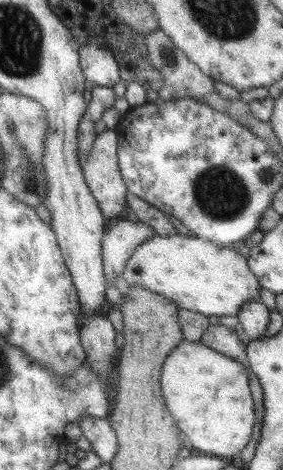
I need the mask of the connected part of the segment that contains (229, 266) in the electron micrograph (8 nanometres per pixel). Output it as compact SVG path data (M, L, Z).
M170 234L170 236L152 236L138 244L136 250L124 266L122 279L129 286L140 287L158 294L174 305L204 316L236 315L240 304L248 300L256 300L259 296L258 281L248 269L244 256L240 256L235 247L220 247L198 237Z

